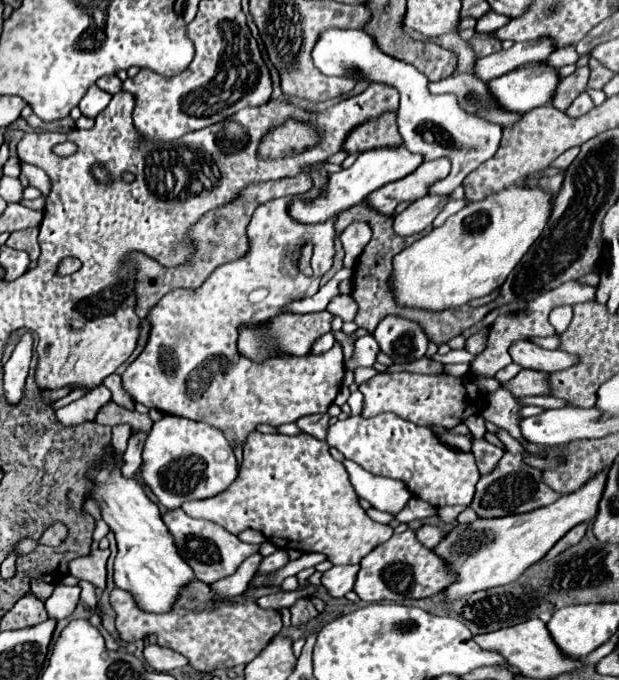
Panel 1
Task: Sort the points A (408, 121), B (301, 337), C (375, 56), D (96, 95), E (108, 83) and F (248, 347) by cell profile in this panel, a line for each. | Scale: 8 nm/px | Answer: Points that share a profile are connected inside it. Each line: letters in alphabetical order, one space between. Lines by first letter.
A C
B F
D
E

